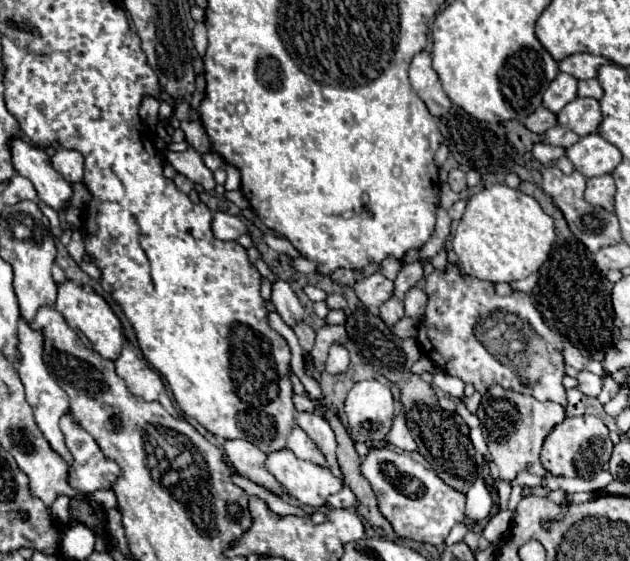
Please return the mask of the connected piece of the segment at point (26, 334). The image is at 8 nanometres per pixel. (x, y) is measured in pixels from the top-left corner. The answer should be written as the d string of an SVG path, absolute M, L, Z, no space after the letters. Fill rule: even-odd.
M20 322L20 328L18 328L18 338L20 338L20 354L22 354L22 360L20 360L20 366L18 366L18 376L26 388L26 400L28 404L32 406L34 410L34 416L36 416L36 424L38 428L42 430L44 438L48 440L48 444L52 446L52 450L56 454L62 456L62 460L72 466L72 454L64 442L64 434L60 430L60 418L68 412L70 408L70 400L68 400L68 394L58 386L58 382L48 374L46 366L44 366L44 360L42 360L42 334L38 334L38 330L30 328L28 322Z

